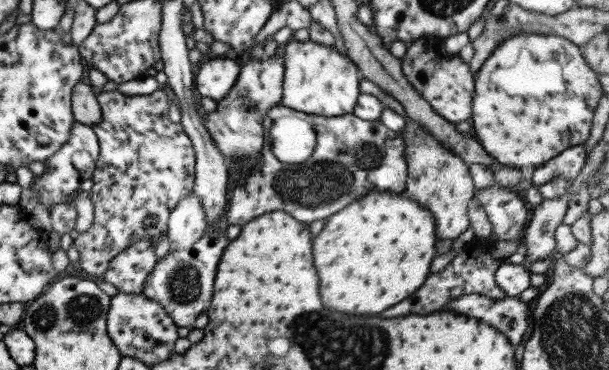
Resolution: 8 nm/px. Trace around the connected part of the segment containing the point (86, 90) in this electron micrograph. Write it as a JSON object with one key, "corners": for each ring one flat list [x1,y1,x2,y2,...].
{"corners":[[85,82,76,83,71,90,71,113,76,122,92,126,100,122,101,108,92,86]]}

